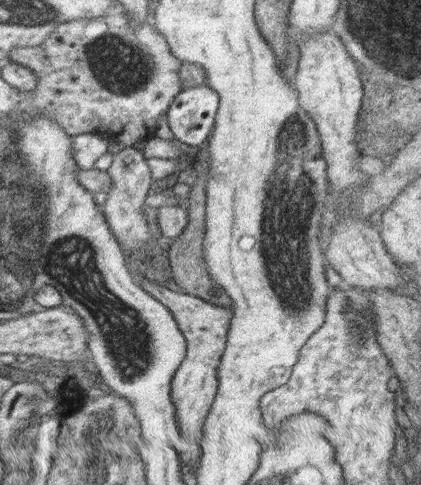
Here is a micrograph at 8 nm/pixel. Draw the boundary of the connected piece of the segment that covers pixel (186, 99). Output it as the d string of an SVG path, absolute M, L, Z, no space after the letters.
M207 84L181 89L167 110L172 134L194 149L205 146L218 110L219 94Z

